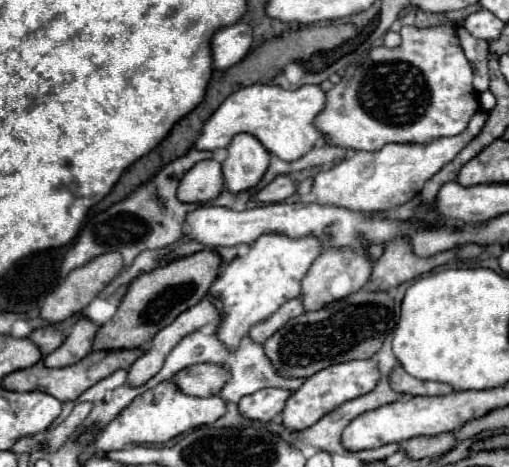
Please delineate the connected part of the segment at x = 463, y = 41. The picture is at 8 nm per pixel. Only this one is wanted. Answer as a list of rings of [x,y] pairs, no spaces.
[[[458,27],[456,35],[458,35],[460,47],[462,47],[466,59],[472,65],[474,89],[478,93],[488,91],[488,83],[490,83],[490,77],[488,77],[488,43],[482,41],[482,39],[472,37],[464,27]]]

